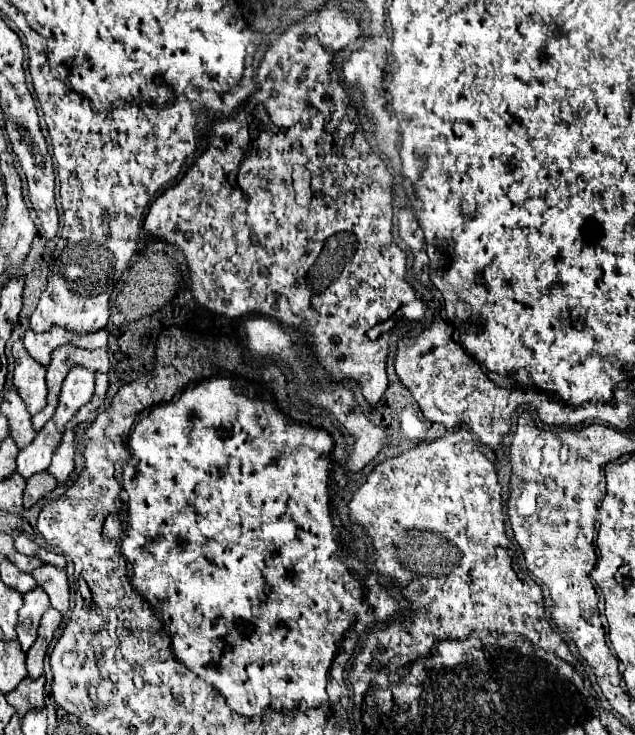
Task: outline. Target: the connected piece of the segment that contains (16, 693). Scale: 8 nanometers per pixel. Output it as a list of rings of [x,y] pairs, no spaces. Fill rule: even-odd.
[[[44,676],[38,680],[24,678],[18,688],[6,694],[6,700],[16,708],[18,716],[24,716],[28,710],[40,710],[44,706]]]

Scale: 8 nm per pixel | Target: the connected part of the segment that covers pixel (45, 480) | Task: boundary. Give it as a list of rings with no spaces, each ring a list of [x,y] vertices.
[[[40,472],[34,474],[28,482],[26,482],[26,490],[24,490],[24,508],[34,506],[38,500],[42,500],[46,494],[50,494],[56,488],[56,480],[48,474],[48,472]]]

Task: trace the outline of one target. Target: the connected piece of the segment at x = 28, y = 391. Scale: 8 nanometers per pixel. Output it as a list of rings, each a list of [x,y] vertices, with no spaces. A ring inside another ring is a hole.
[[[20,340],[12,346],[12,354],[16,360],[14,388],[20,392],[30,416],[34,416],[46,406],[46,370],[40,364],[34,364],[34,358],[26,352]]]

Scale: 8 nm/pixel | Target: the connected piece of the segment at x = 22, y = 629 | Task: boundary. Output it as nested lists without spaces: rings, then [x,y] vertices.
[[[34,588],[24,594],[24,606],[18,616],[18,642],[22,646],[22,652],[28,652],[28,648],[36,640],[36,632],[40,626],[42,614],[50,608],[48,596],[42,588]]]

